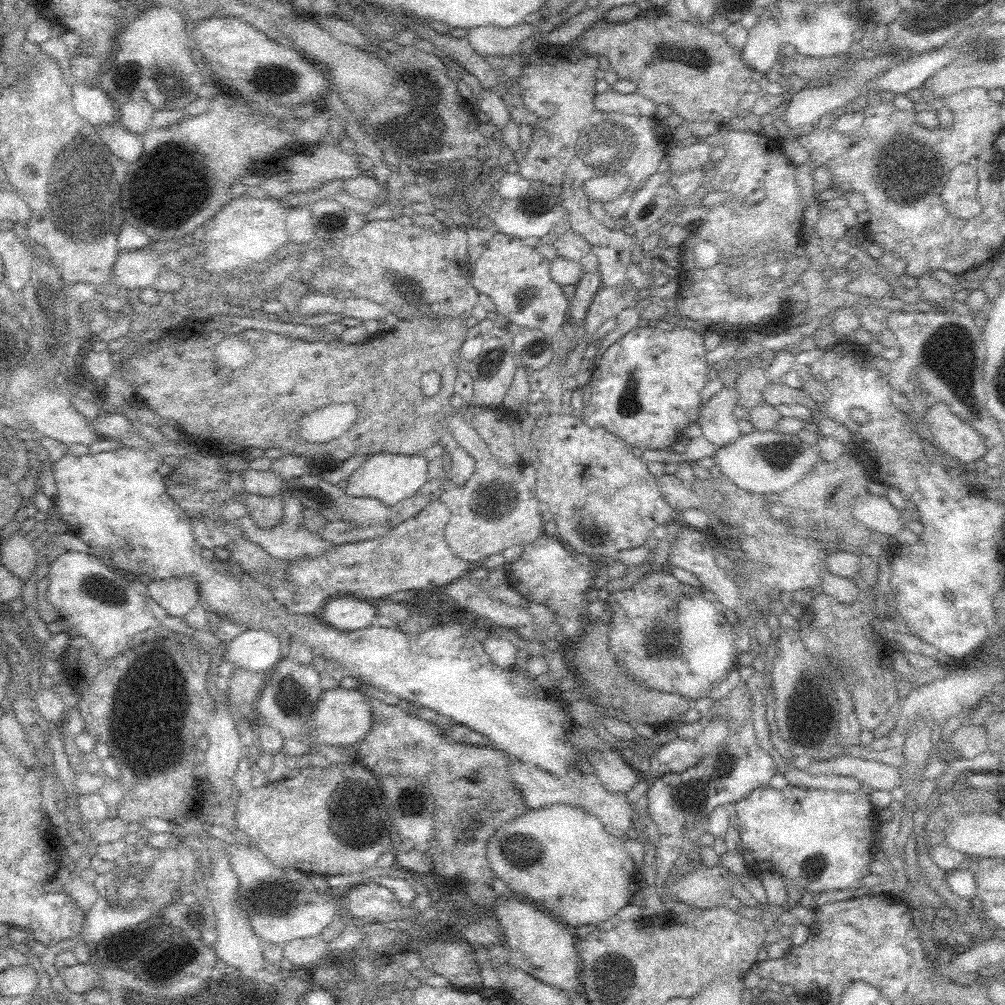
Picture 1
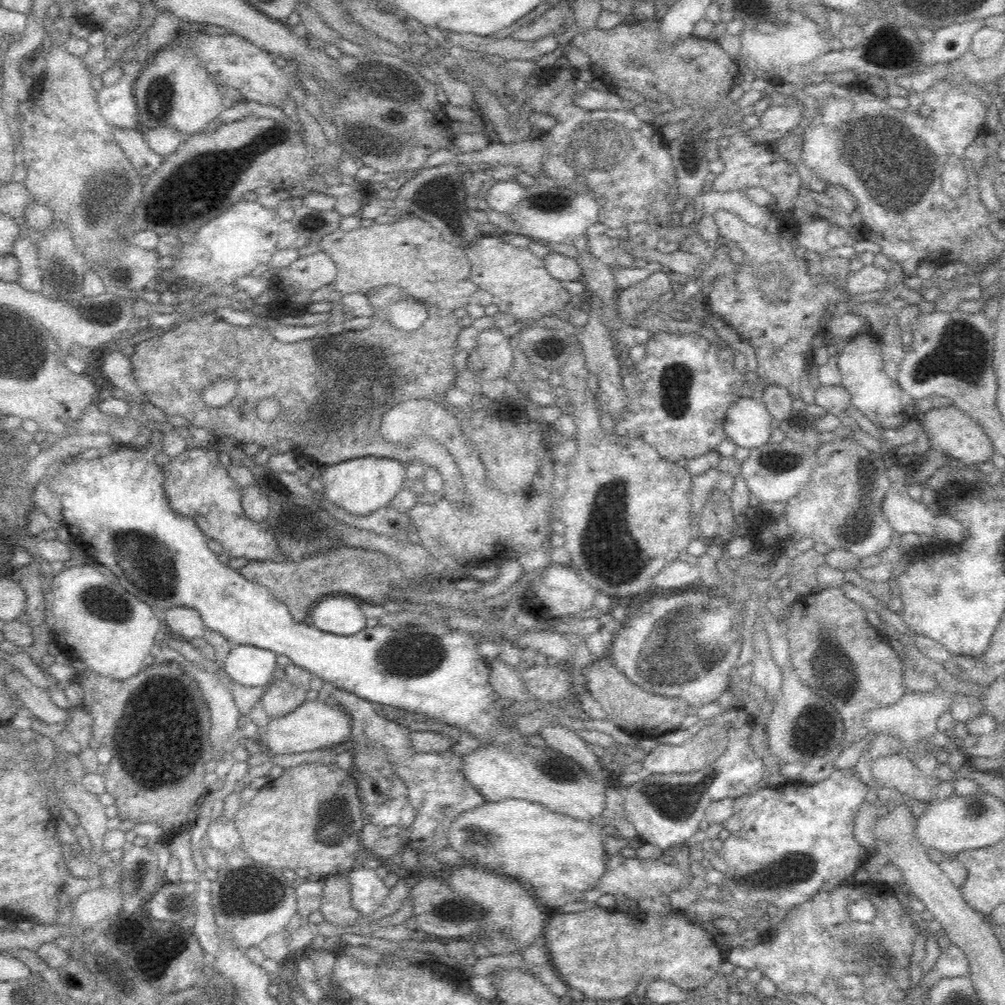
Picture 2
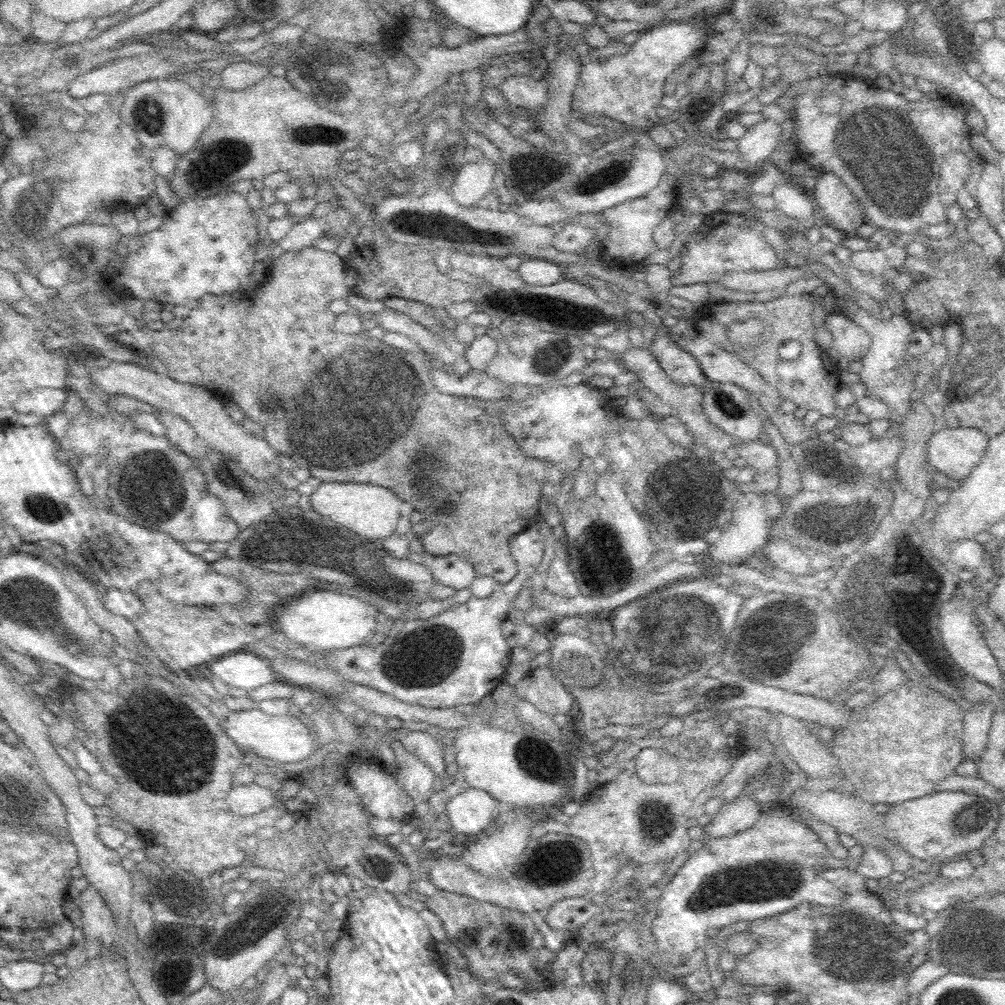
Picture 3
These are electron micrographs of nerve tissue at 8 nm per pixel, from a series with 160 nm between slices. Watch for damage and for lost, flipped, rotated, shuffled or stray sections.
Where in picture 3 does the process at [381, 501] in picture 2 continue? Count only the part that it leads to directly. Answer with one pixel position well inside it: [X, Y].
[371, 511]

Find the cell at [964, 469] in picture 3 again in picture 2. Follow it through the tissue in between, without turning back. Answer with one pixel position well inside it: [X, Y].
[950, 430]

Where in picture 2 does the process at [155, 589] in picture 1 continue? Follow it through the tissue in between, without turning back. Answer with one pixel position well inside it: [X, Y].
[184, 622]

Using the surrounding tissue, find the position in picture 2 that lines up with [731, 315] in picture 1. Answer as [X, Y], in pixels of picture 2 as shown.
[762, 312]

